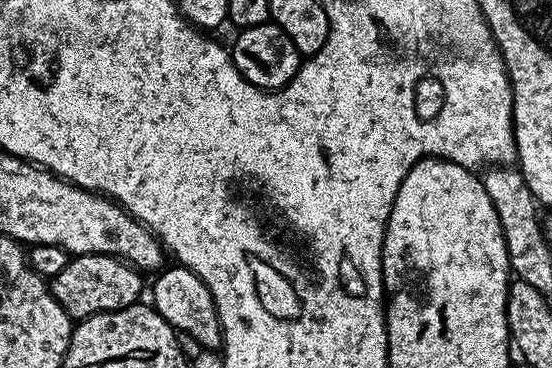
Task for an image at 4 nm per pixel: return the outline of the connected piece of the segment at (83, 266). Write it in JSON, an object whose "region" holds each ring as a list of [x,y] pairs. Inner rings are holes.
{"region":[[[77,254],[67,261],[55,278],[50,279],[49,285],[51,295],[61,308],[65,308],[68,316],[72,320],[82,320],[136,305],[142,299],[139,297],[145,294],[143,278],[140,271],[121,258],[108,254]]]}

